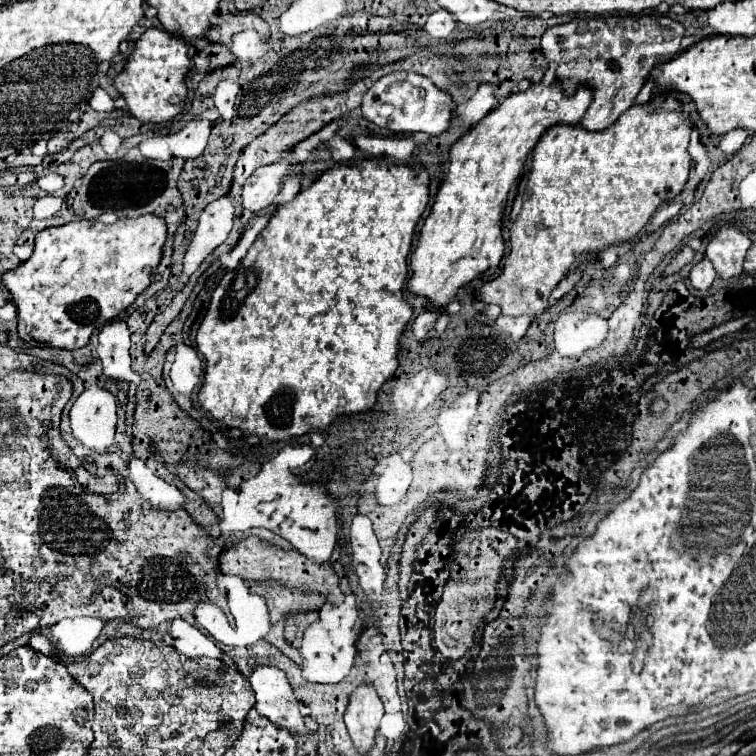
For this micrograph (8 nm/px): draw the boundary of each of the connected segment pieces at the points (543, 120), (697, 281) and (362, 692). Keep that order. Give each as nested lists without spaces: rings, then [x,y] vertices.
[[[532,83],[526,91],[510,93],[498,107],[494,107],[484,119],[480,119],[464,137],[460,137],[452,147],[450,147],[450,169],[448,177],[444,179],[436,201],[432,205],[430,215],[426,217],[422,231],[420,231],[420,241],[418,247],[412,255],[412,269],[414,275],[408,281],[408,289],[412,293],[424,295],[430,303],[438,307],[446,307],[456,295],[456,289],[478,277],[480,273],[492,271],[498,267],[502,255],[504,255],[504,239],[502,239],[502,211],[506,207],[506,195],[512,187],[512,183],[518,179],[518,175],[524,169],[524,163],[528,159],[528,153],[534,149],[534,145],[540,141],[540,135],[544,135],[552,125],[578,125],[592,103],[592,87],[580,85],[576,93],[568,95],[562,87],[562,83],[552,83],[544,85]]]
[[[702,259],[700,263],[696,263],[696,265],[692,267],[692,271],[690,271],[688,277],[690,277],[690,283],[692,283],[694,289],[706,291],[706,289],[714,283],[716,271],[714,271],[714,267],[712,267],[712,263],[710,263],[708,259]]]
[[[360,685],[350,695],[350,705],[344,713],[348,733],[358,753],[366,755],[374,747],[374,737],[384,715],[384,705],[370,685]]]

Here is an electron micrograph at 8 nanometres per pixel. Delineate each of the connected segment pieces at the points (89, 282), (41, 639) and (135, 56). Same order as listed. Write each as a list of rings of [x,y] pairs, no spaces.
[[[142,215],[136,219],[118,219],[112,225],[104,225],[100,221],[90,221],[90,219],[82,219],[82,221],[74,221],[74,223],[66,223],[60,227],[48,227],[44,231],[40,231],[36,235],[36,245],[34,245],[34,253],[28,261],[24,261],[20,267],[16,267],[14,271],[8,271],[4,275],[4,285],[6,289],[12,293],[12,301],[18,307],[18,335],[20,339],[24,339],[26,343],[42,343],[48,347],[58,347],[58,349],[78,349],[84,347],[92,335],[94,329],[102,327],[104,323],[112,321],[116,315],[120,315],[122,311],[126,311],[126,307],[130,307],[134,303],[134,299],[148,289],[148,285],[152,283],[150,277],[156,271],[160,259],[162,259],[162,247],[166,243],[166,221],[158,215]]]
[[[34,635],[30,639],[30,647],[44,655],[52,655],[52,645],[48,645],[48,637],[44,637],[44,635]]]
[[[148,29],[138,41],[134,53],[128,57],[124,71],[114,79],[116,89],[126,99],[130,113],[146,123],[170,121],[182,113],[186,105],[186,75],[190,71],[188,45],[176,41],[176,35],[166,33],[164,29]]]

